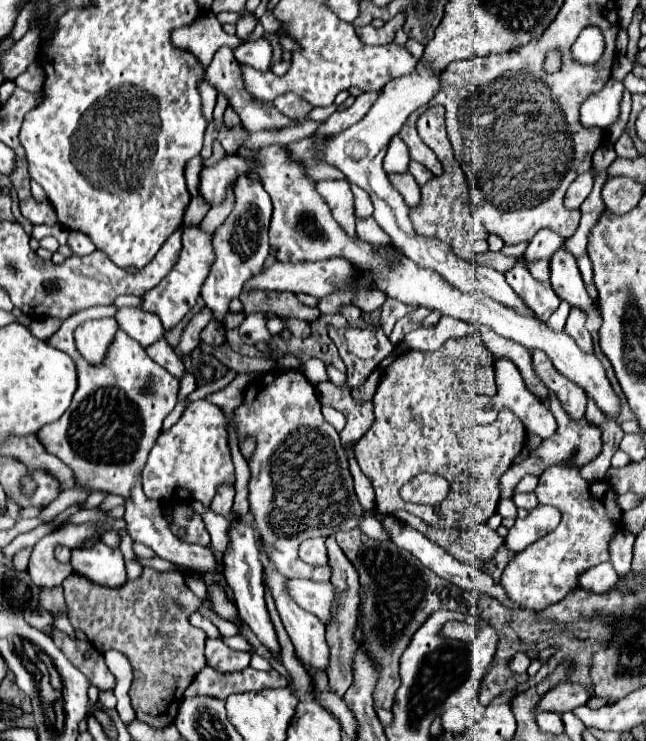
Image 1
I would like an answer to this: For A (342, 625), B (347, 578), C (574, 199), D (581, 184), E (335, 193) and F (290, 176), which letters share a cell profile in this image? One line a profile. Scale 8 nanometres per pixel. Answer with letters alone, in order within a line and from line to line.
A B
C D
E
F

